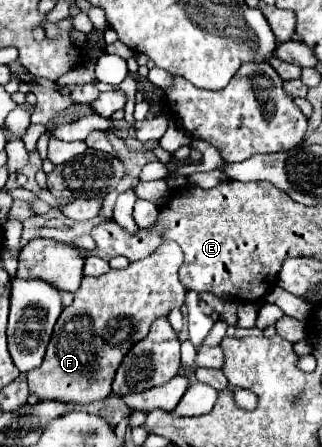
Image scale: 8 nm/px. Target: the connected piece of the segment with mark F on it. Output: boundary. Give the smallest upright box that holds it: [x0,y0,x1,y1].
[25,241,187,405]

